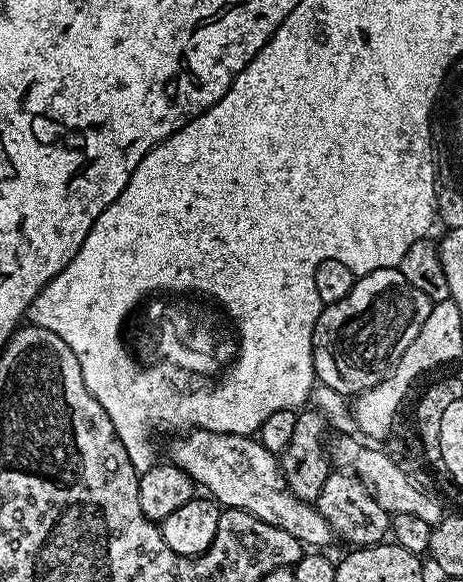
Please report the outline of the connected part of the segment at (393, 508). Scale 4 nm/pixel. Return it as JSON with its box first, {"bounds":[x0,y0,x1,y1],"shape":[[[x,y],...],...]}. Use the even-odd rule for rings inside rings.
{"bounds":[328,438,444,524],"shape":[[[338,438],[335,442],[333,439],[328,453],[335,467],[346,472],[353,472],[372,492],[372,496],[376,496],[376,504],[380,504],[380,508],[387,510],[391,516],[395,514],[417,516],[419,520],[428,520],[431,524],[442,521],[444,511],[442,511],[441,504],[432,495],[425,494],[418,484],[406,478],[404,472],[400,472],[398,465],[386,455],[385,449],[369,450],[365,446],[367,445],[365,441],[354,438]]]}

